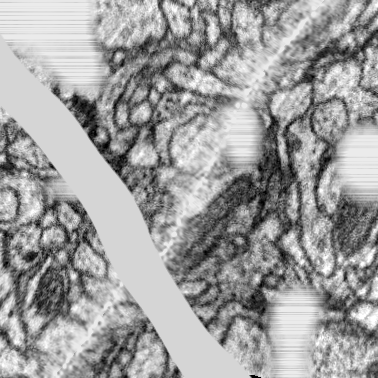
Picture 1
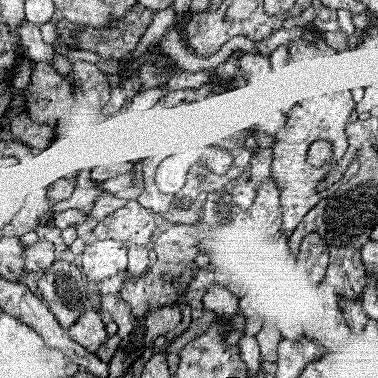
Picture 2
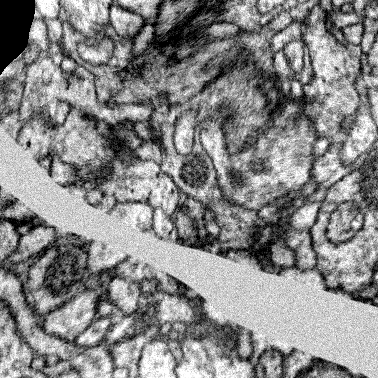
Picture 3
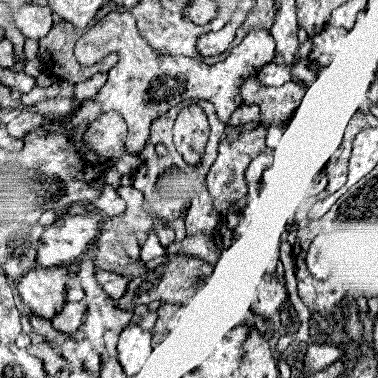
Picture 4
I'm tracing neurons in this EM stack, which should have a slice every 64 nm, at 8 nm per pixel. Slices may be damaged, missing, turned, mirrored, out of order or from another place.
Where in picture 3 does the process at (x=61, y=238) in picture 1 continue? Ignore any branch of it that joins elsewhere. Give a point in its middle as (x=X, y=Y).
(x=41, y=239)

